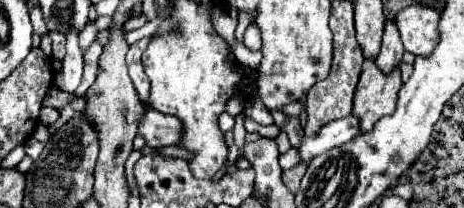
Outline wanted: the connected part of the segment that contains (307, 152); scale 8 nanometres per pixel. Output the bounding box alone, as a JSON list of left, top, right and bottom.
[299,116,359,162]

